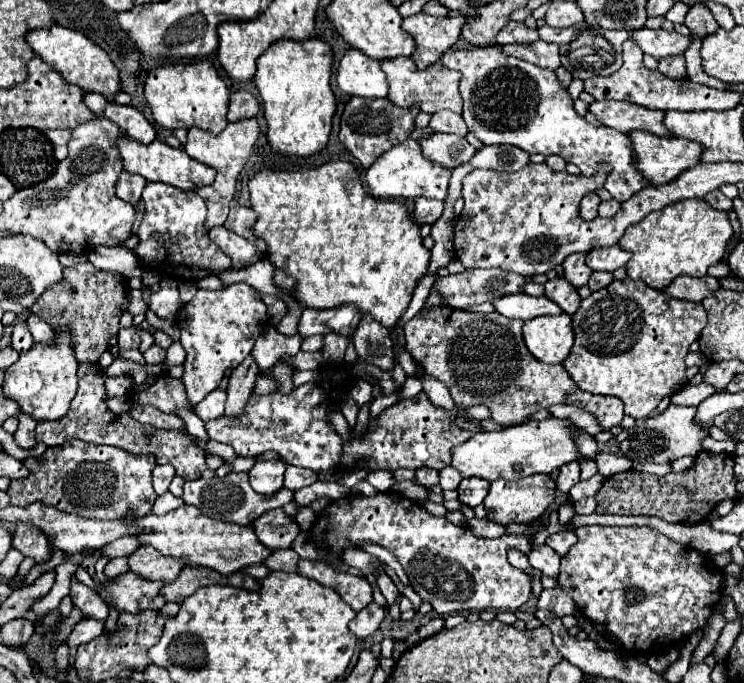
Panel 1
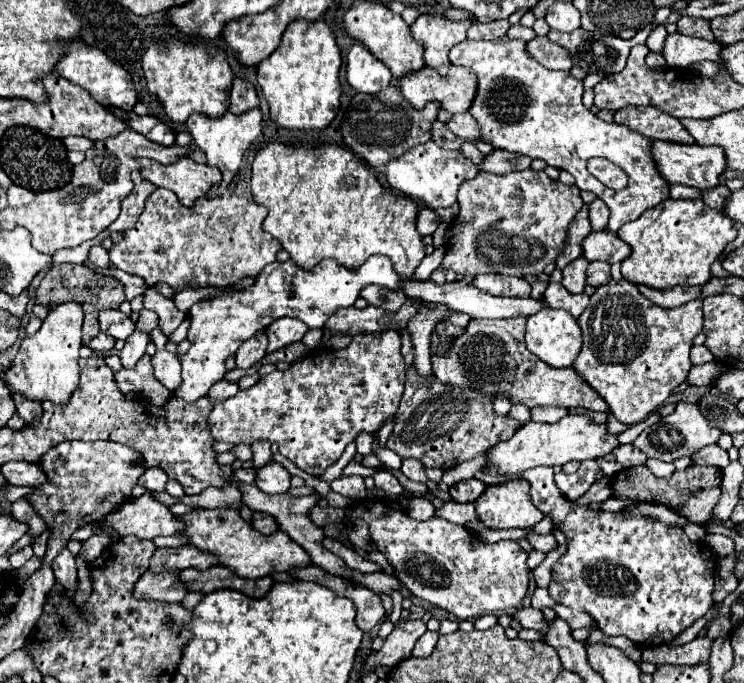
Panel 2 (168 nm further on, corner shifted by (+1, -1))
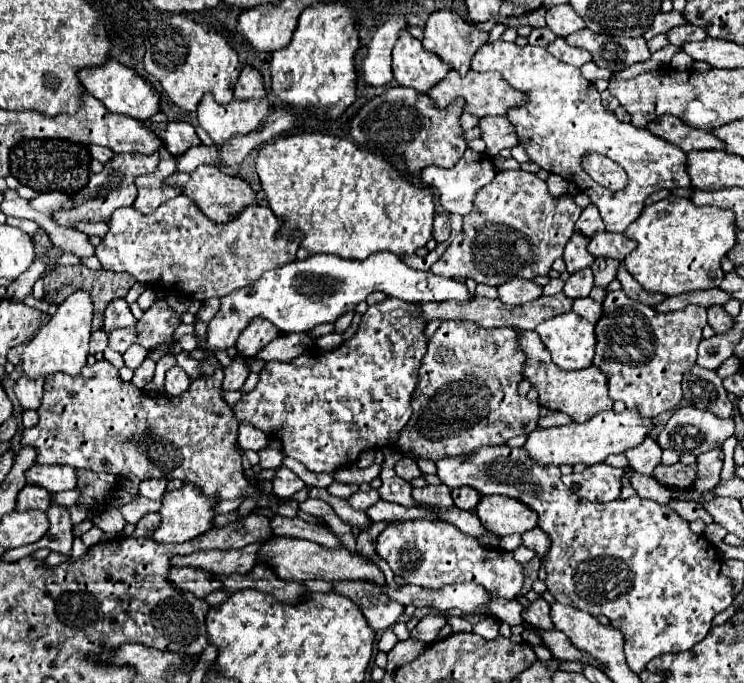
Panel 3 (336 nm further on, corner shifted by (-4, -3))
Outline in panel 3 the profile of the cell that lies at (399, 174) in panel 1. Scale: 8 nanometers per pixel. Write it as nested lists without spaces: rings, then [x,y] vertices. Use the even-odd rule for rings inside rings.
[[[467,150],[467,152],[463,154],[463,158],[461,158],[453,168],[449,168],[449,170],[447,170],[447,168],[437,168],[437,166],[425,168],[425,170],[421,172],[421,180],[423,180],[427,186],[431,186],[431,188],[437,190],[439,202],[441,202],[441,206],[443,206],[447,212],[465,216],[465,214],[469,214],[469,212],[473,210],[473,202],[475,202],[477,192],[479,192],[485,184],[489,184],[489,182],[495,178],[495,174],[497,174],[497,168],[495,168],[491,156],[479,154],[479,152],[473,152],[473,150]]]

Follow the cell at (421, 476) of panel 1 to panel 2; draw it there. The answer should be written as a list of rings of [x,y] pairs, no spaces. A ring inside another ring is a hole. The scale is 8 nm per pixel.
[[[408,458],[408,460],[402,460],[402,474],[414,482],[428,482],[428,476],[426,476],[426,468],[422,466],[420,460],[416,458]]]

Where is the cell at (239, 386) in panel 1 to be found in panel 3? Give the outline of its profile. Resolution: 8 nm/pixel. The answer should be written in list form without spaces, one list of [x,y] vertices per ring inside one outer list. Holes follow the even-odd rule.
[[[253,318],[253,322],[237,338],[237,350],[245,356],[255,356],[275,336],[279,336],[279,330],[271,326],[271,322],[265,318]]]

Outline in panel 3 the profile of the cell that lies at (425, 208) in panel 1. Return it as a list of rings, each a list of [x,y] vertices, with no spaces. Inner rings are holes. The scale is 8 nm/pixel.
[[[439,214],[435,216],[435,222],[433,222],[433,238],[437,242],[445,242],[451,234],[451,222],[449,222],[449,216],[445,214]]]

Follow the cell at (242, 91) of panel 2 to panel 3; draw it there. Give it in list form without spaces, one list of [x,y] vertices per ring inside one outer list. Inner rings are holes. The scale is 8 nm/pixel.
[[[245,66],[235,84],[235,98],[249,100],[249,98],[263,98],[263,96],[265,96],[265,86],[263,86],[261,72],[253,66]]]

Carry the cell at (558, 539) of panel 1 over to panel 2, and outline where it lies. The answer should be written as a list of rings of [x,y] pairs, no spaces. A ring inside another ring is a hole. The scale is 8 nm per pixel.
[[[528,534],[528,540],[530,544],[540,550],[540,552],[550,552],[550,550],[556,550],[558,548],[558,542],[554,538],[554,534],[546,534],[546,536],[540,536],[540,534]]]

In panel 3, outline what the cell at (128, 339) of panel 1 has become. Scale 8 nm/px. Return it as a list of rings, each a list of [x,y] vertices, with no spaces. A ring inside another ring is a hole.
[[[117,298],[113,300],[105,312],[103,312],[103,322],[105,322],[105,330],[111,330],[111,328],[127,328],[127,326],[133,326],[137,320],[133,318],[131,310],[129,310],[129,304],[125,302],[125,298]]]

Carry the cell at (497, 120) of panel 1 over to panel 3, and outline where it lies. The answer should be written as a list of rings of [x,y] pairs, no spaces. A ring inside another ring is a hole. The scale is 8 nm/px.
[[[505,40],[487,42],[475,52],[471,70],[501,72],[501,76],[513,88],[523,90],[529,96],[527,106],[507,112],[507,118],[511,118],[515,130],[519,130],[519,140],[529,158],[543,170],[559,174],[585,192],[591,198],[591,204],[599,208],[609,232],[625,232],[627,226],[641,214],[645,198],[655,190],[691,186],[691,178],[687,174],[687,154],[679,146],[657,138],[645,128],[621,122],[611,110],[603,108],[599,92],[581,76],[579,68],[567,66],[545,48],[529,44],[519,48],[517,44]],[[587,152],[601,152],[621,164],[629,176],[631,190],[613,192],[593,182],[581,168],[581,156]]]

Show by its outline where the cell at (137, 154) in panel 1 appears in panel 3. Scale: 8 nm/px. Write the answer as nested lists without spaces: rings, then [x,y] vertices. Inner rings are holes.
[[[199,166],[193,174],[175,172],[171,178],[167,178],[167,184],[179,186],[183,194],[187,194],[203,210],[203,214],[207,214],[215,222],[231,222],[231,218],[237,218],[241,210],[257,204],[257,194],[241,176],[229,176],[215,166]]]

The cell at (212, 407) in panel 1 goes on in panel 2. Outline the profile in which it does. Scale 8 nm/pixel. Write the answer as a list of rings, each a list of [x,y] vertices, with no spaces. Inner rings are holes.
[[[220,380],[220,384],[214,384],[214,388],[210,388],[208,398],[212,400],[212,404],[220,404],[220,402],[224,402],[224,400],[232,398],[236,392],[238,392],[236,382],[226,382],[226,380]]]

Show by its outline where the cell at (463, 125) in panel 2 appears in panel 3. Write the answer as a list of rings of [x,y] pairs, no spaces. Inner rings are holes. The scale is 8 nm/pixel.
[[[487,116],[481,118],[479,128],[483,132],[483,140],[487,144],[487,154],[497,156],[503,148],[513,148],[519,144],[519,136],[513,124],[505,116]]]

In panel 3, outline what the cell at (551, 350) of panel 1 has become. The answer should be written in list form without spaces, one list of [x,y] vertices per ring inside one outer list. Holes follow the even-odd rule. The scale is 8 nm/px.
[[[575,312],[559,314],[541,322],[535,332],[541,336],[553,362],[563,370],[581,370],[593,364],[595,326]]]

